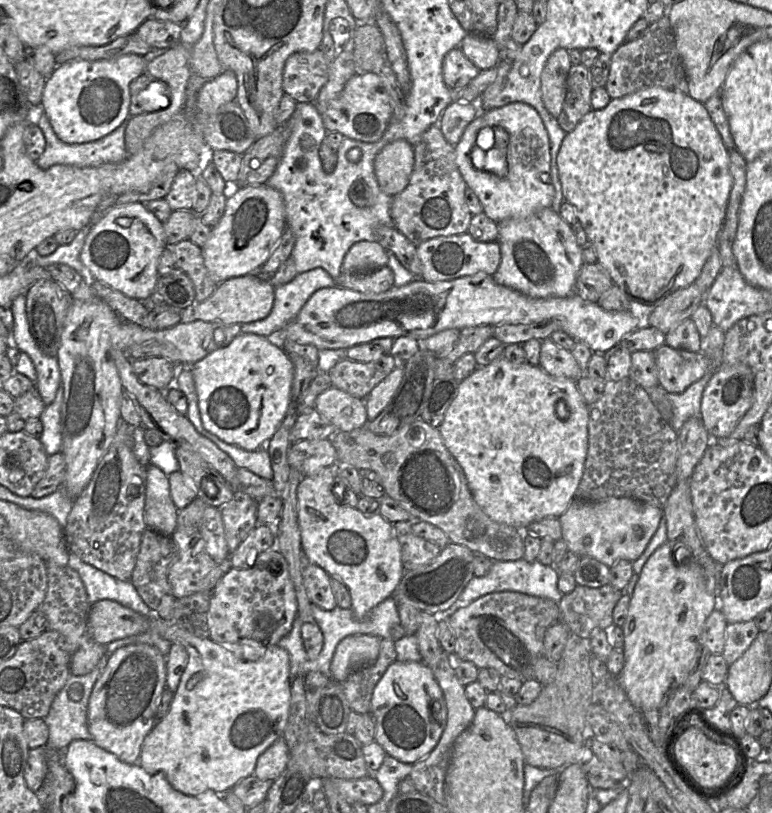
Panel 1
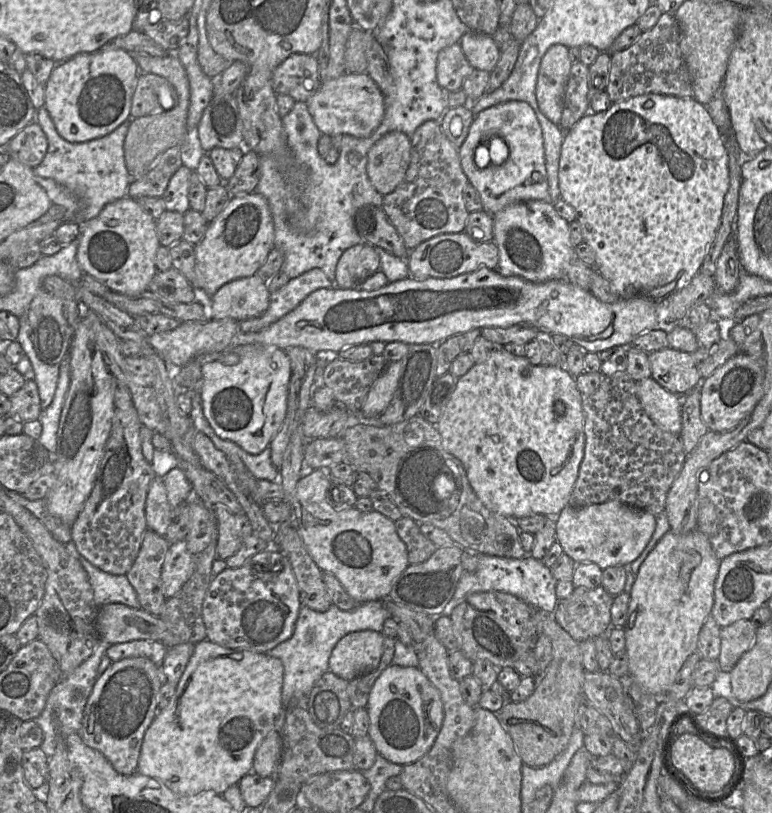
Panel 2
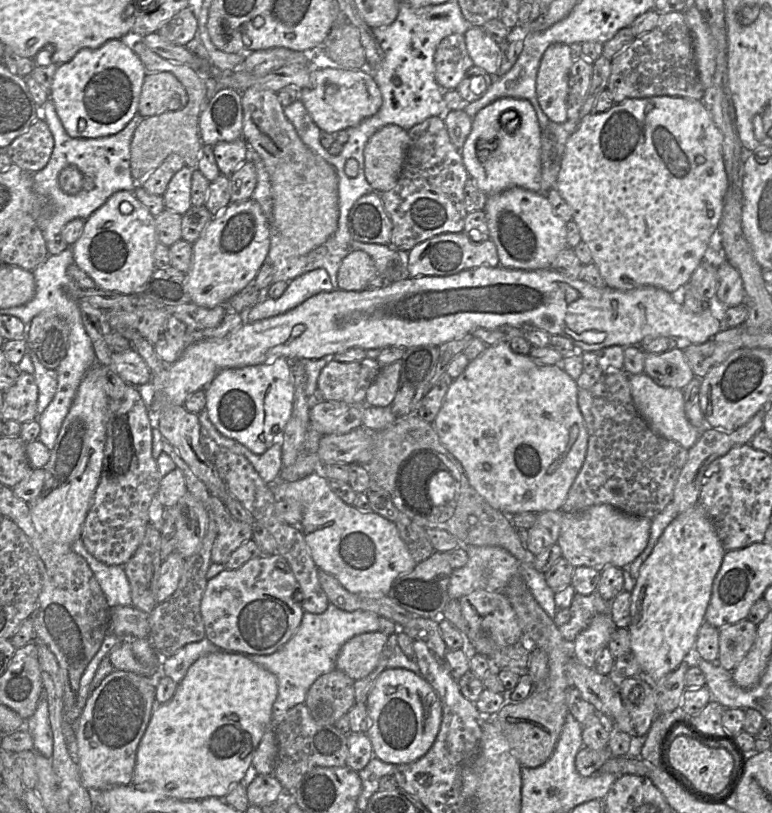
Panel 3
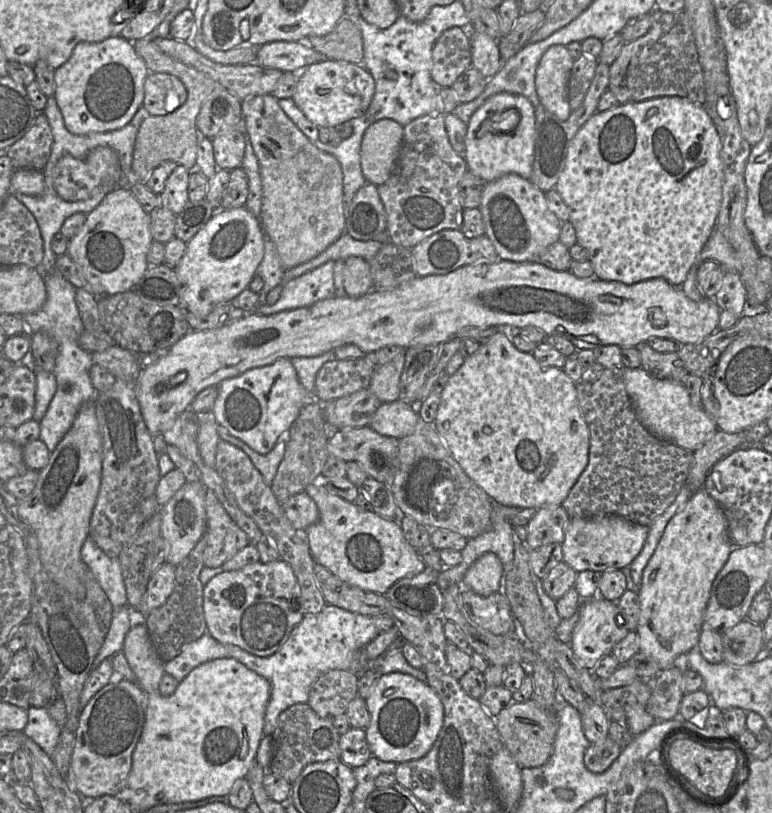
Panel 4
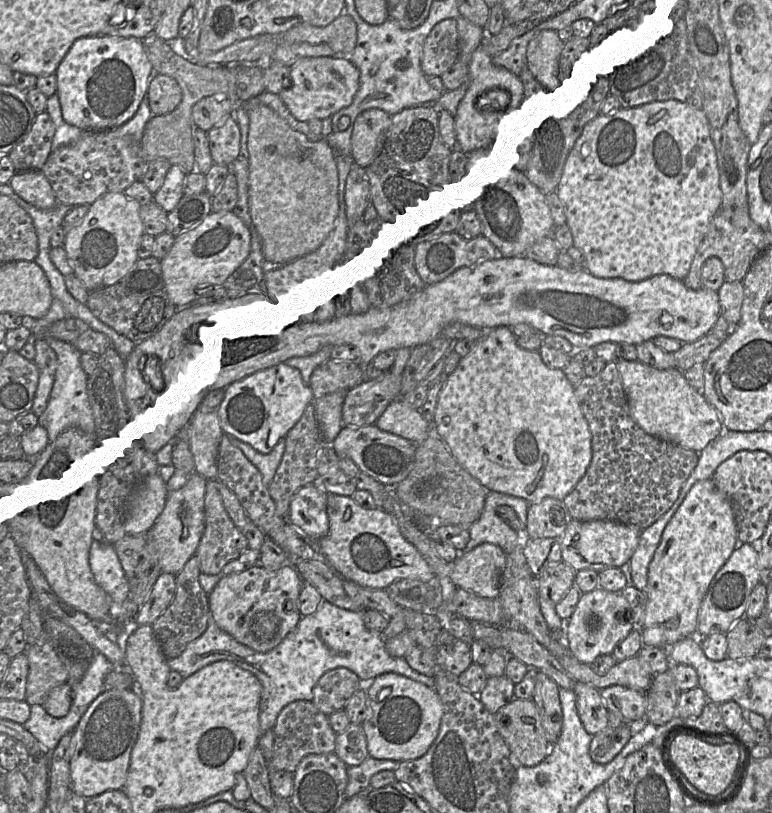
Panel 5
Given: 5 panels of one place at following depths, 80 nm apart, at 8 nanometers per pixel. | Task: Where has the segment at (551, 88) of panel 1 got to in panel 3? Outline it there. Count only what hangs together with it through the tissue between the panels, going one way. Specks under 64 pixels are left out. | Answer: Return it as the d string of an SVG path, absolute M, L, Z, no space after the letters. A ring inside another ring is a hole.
M550 44L545 50L536 79L536 96L541 109L550 121L567 121L567 98L570 70L574 61L570 46Z

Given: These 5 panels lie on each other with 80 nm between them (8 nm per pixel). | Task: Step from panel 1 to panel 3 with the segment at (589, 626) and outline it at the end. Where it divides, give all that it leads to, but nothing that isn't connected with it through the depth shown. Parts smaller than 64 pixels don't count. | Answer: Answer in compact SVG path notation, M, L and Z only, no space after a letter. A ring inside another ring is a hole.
M598 590L589 595L575 593L571 605L557 610L553 620L563 638L572 642L599 613L610 613L610 602L603 599Z

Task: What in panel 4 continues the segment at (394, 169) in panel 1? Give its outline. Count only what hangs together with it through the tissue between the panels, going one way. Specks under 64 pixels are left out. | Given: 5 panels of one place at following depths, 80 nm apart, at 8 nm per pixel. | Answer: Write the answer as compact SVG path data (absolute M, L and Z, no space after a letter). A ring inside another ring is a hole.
M392 119L371 124L361 142L360 164L367 182L380 186L393 173L403 140L403 126Z

